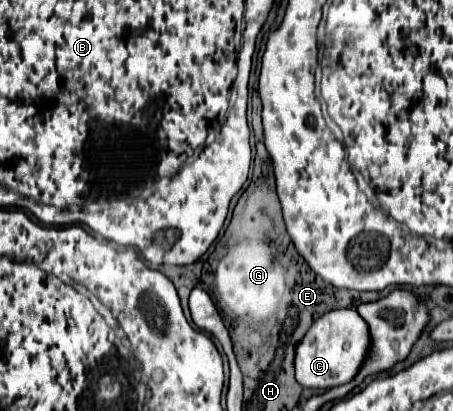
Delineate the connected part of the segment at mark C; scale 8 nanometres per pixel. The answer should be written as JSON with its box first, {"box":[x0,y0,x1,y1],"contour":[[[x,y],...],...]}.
{"box":[295,308,369,390],"contour":[[[353,308],[331,310],[331,312],[323,314],[321,318],[317,318],[311,324],[311,328],[307,330],[305,338],[299,342],[297,352],[295,352],[295,378],[305,388],[327,390],[327,388],[341,386],[341,384],[353,380],[353,376],[357,374],[357,366],[361,366],[361,362],[365,360],[367,348],[369,348],[369,330],[365,326],[365,320],[357,314],[357,310],[353,310]]]}

